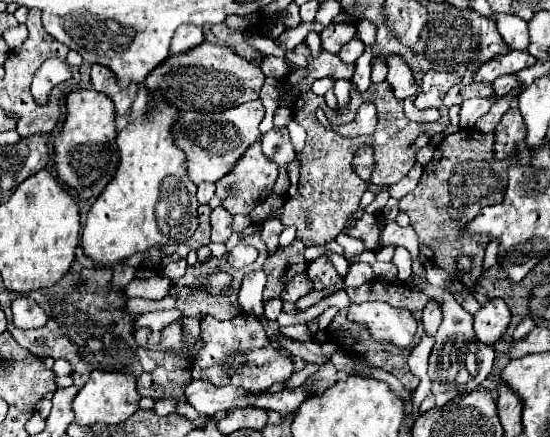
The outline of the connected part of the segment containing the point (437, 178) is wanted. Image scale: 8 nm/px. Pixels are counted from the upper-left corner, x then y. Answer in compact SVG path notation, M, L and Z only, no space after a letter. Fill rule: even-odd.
M462 128L456 134L446 136L436 146L432 162L424 166L424 172L422 172L422 178L420 178L420 184L416 186L416 190L400 200L400 210L404 210L410 216L410 224L414 226L414 230L418 234L420 252L424 252L424 256L428 260L432 260L434 264L444 268L448 274L456 272L456 258L466 254L466 256L474 258L472 278L482 276L482 270L476 270L476 266L482 264L484 250L486 250L486 244L490 242L490 238L488 236L470 236L470 234L466 234L462 230L466 228L468 222L474 220L474 216L484 206L500 204L502 198L504 198L504 190L506 190L506 182L508 182L508 164L514 162L514 156L506 158L502 162L494 160L492 144L494 144L494 134L482 134L476 128Z

